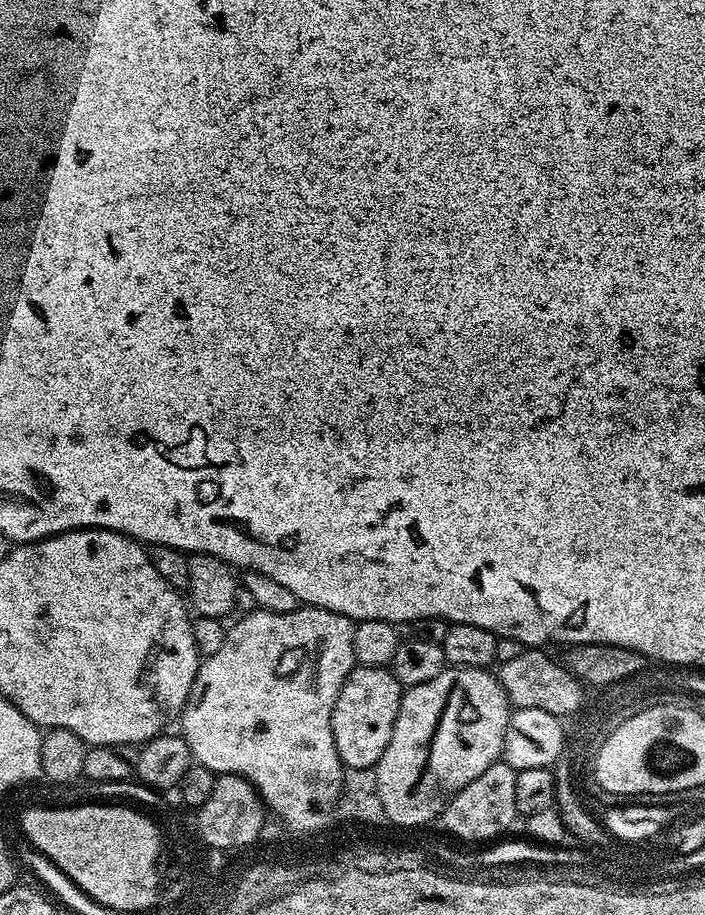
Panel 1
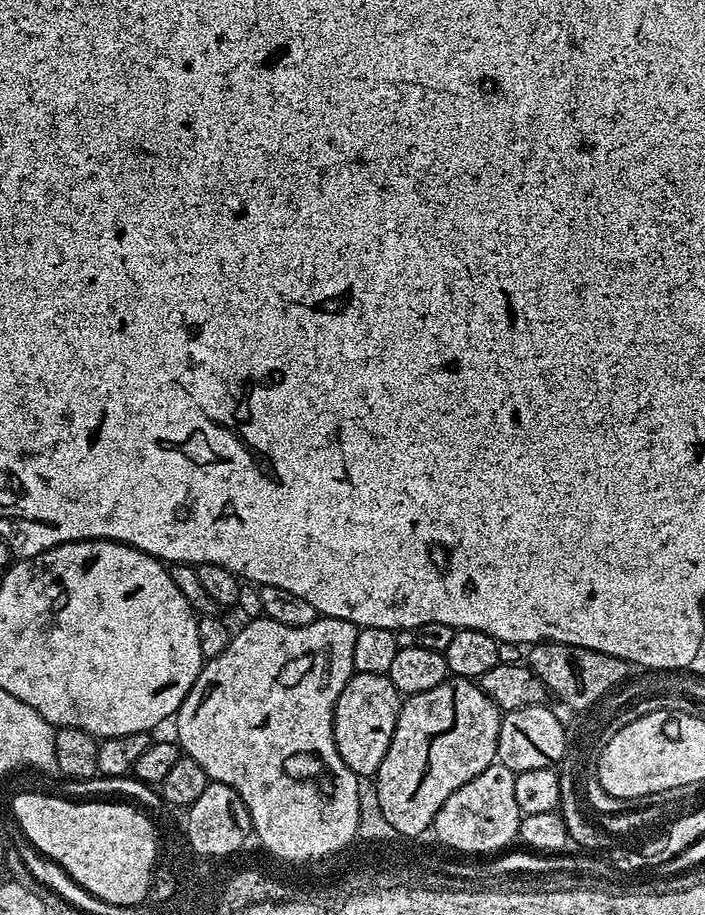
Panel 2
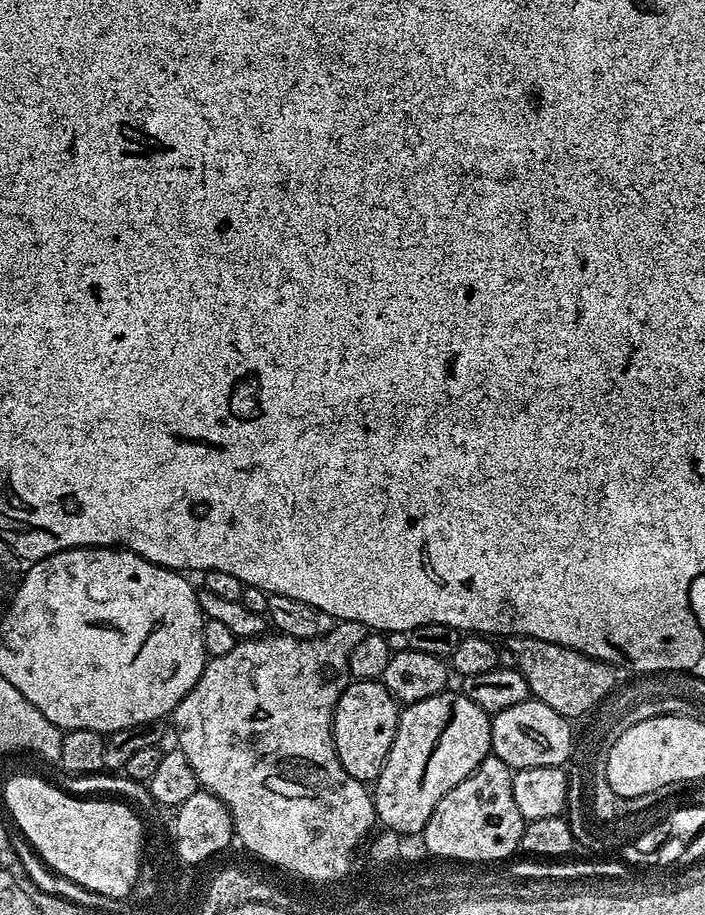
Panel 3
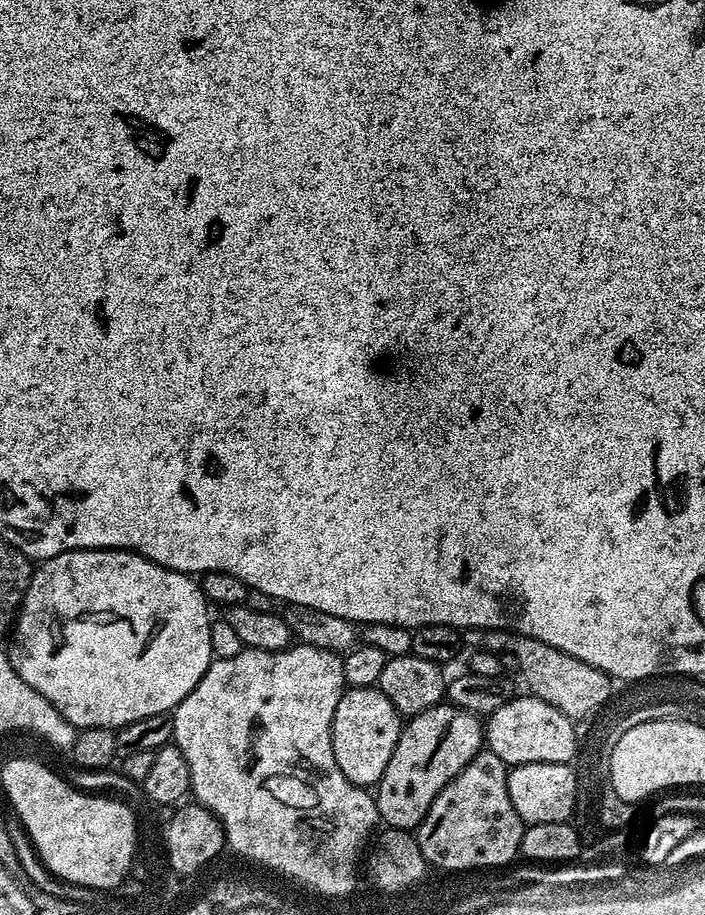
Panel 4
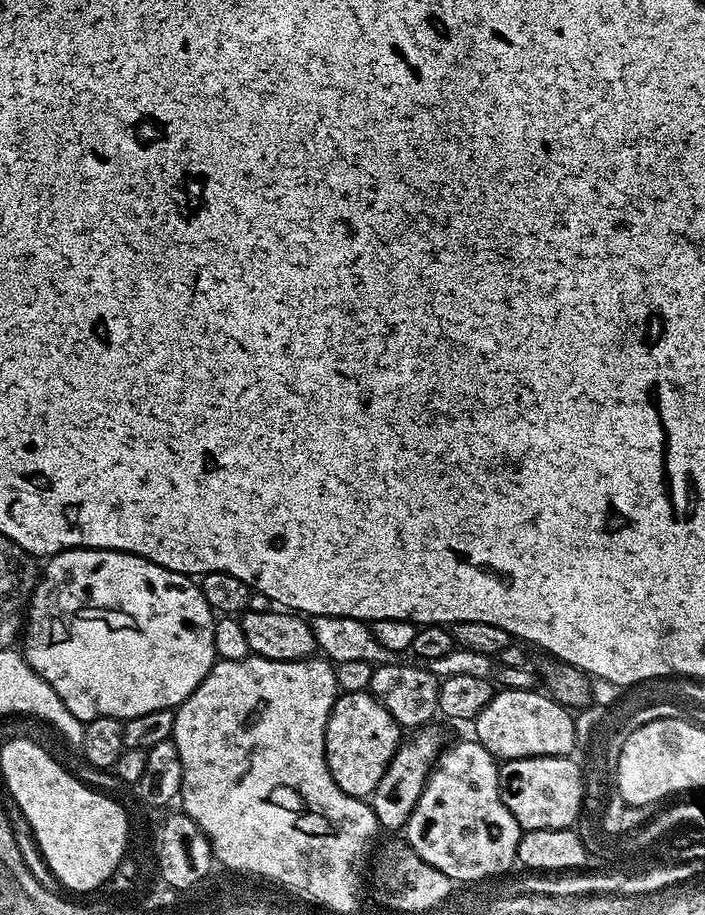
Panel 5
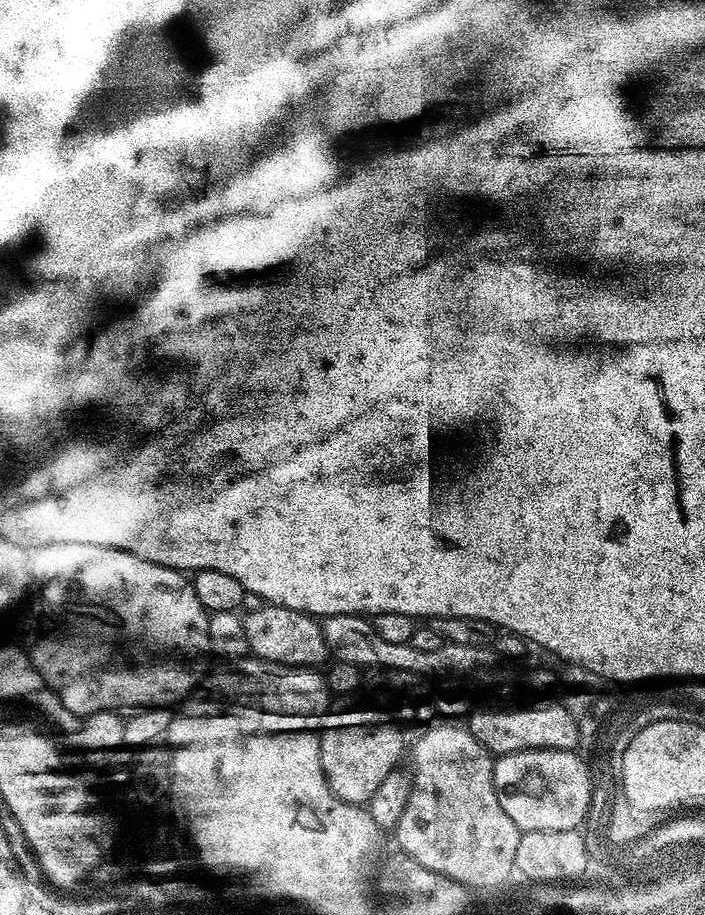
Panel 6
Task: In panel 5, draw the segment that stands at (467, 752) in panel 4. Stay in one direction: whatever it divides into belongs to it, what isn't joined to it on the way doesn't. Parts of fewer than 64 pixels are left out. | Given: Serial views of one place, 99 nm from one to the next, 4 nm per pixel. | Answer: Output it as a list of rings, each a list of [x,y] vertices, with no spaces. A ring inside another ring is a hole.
[[[425,726],[413,731],[412,736],[403,741],[397,748],[390,766],[386,766],[386,774],[382,774],[382,782],[372,791],[370,803],[374,814],[378,818],[381,829],[396,834],[408,823],[410,814],[426,786],[428,776],[436,767],[442,753],[445,751],[444,736],[436,726]]]

